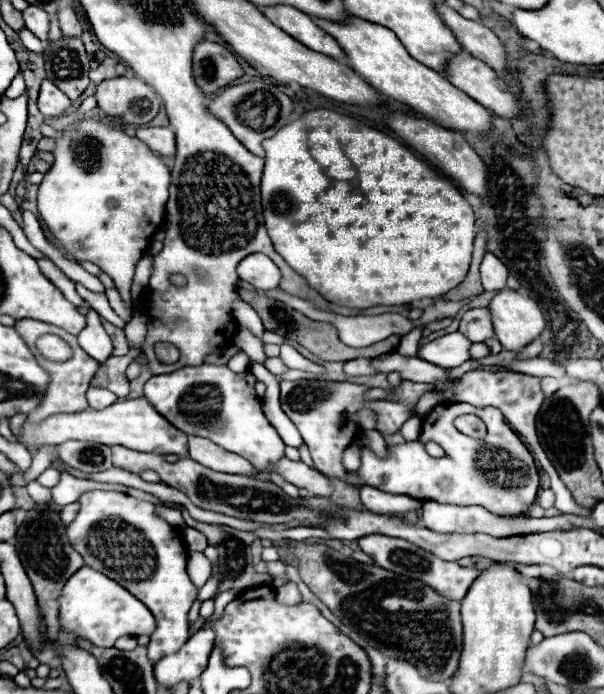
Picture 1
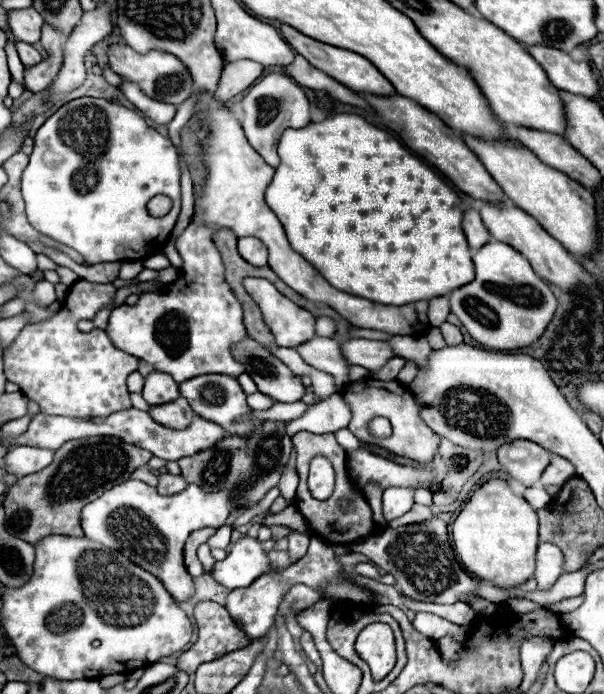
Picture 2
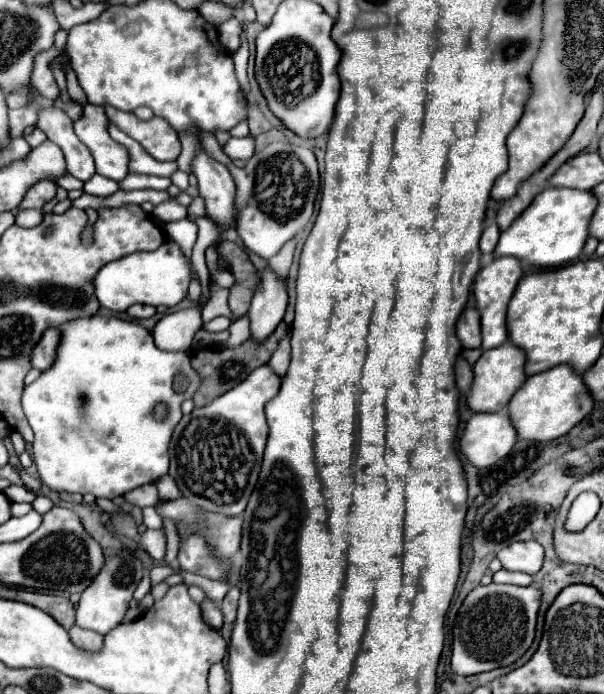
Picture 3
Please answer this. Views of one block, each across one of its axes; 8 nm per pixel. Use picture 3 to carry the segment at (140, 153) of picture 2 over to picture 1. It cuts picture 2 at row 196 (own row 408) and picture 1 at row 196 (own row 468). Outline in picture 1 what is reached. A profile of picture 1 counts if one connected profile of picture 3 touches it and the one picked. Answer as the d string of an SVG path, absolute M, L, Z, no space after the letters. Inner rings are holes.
M82 120L66 130L62 138L56 138L56 150L52 154L54 164L38 188L38 210L44 224L74 260L98 264L114 280L124 304L132 306L130 284L134 268L150 246L152 234L164 224L170 170L158 156L152 156L152 150L144 142L96 120Z

